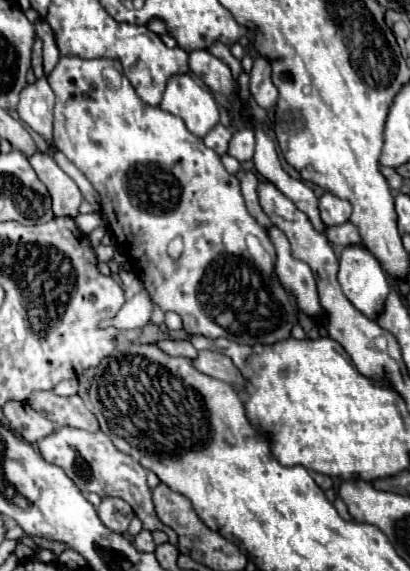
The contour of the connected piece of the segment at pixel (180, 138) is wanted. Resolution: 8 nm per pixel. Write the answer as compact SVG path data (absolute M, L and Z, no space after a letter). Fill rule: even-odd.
M79 56L59 58L49 74L49 86L55 92L53 140L101 194L101 210L107 218L107 228L113 234L115 244L125 244L125 254L135 260L139 278L153 302L163 312L177 312L183 320L185 332L189 334L227 338L247 346L271 346L291 338L299 306L283 288L275 272L263 272L247 252L245 236L255 234L261 238L265 250L275 258L265 228L247 212L239 180L223 168L221 158L213 150L207 150L199 136L193 136L185 128L181 118L161 110L159 106L145 104L125 76L119 90L109 90L101 74L105 66L117 66L121 70L117 60L85 60ZM175 236L183 242L179 260L173 260L165 252Z

